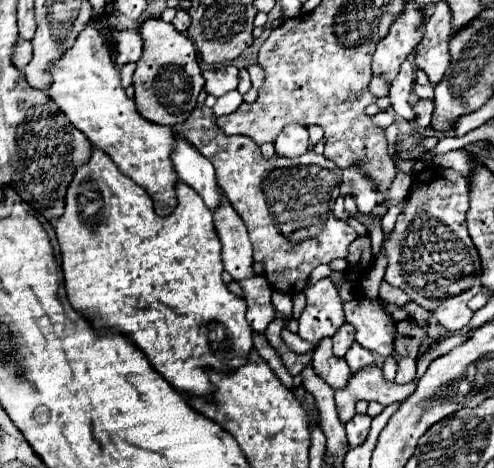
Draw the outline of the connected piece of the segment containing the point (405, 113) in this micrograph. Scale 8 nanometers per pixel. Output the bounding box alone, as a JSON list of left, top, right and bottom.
[391,62,417,122]

